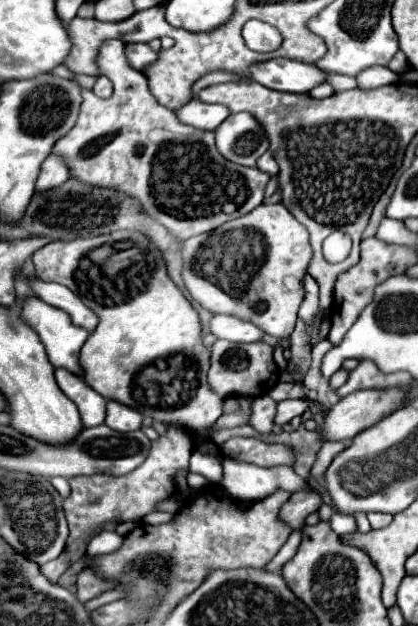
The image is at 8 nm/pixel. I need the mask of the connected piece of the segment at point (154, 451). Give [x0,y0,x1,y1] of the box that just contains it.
[41,427,195,583]

